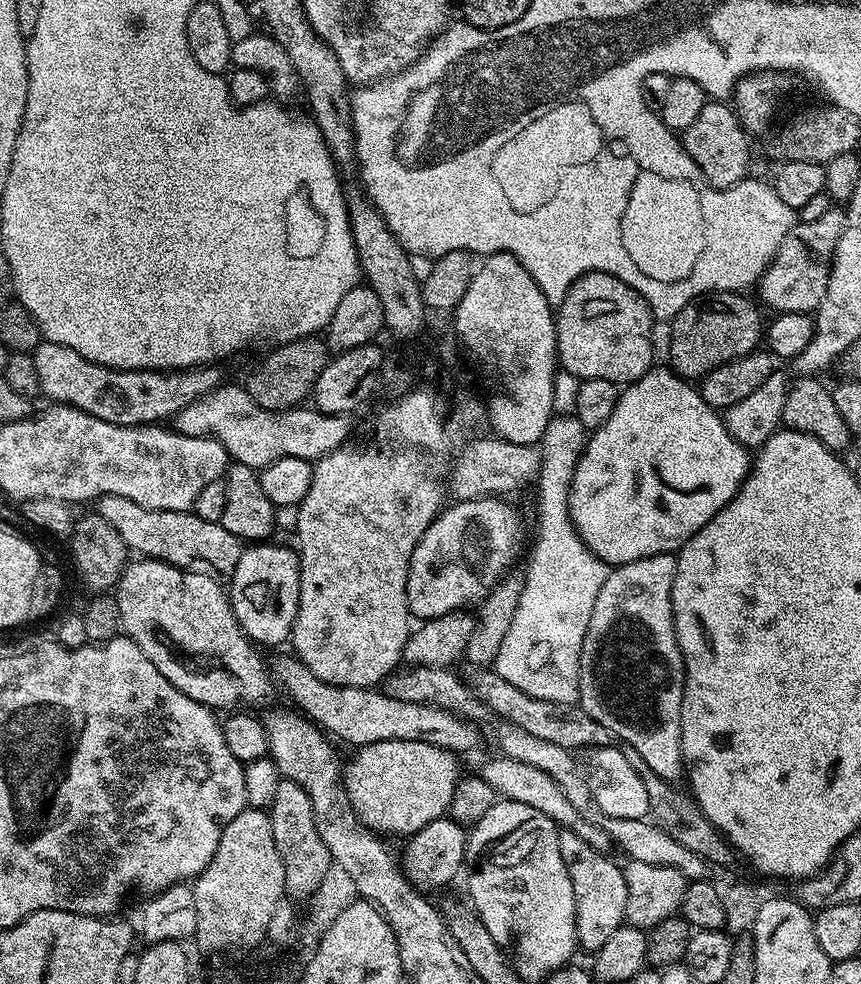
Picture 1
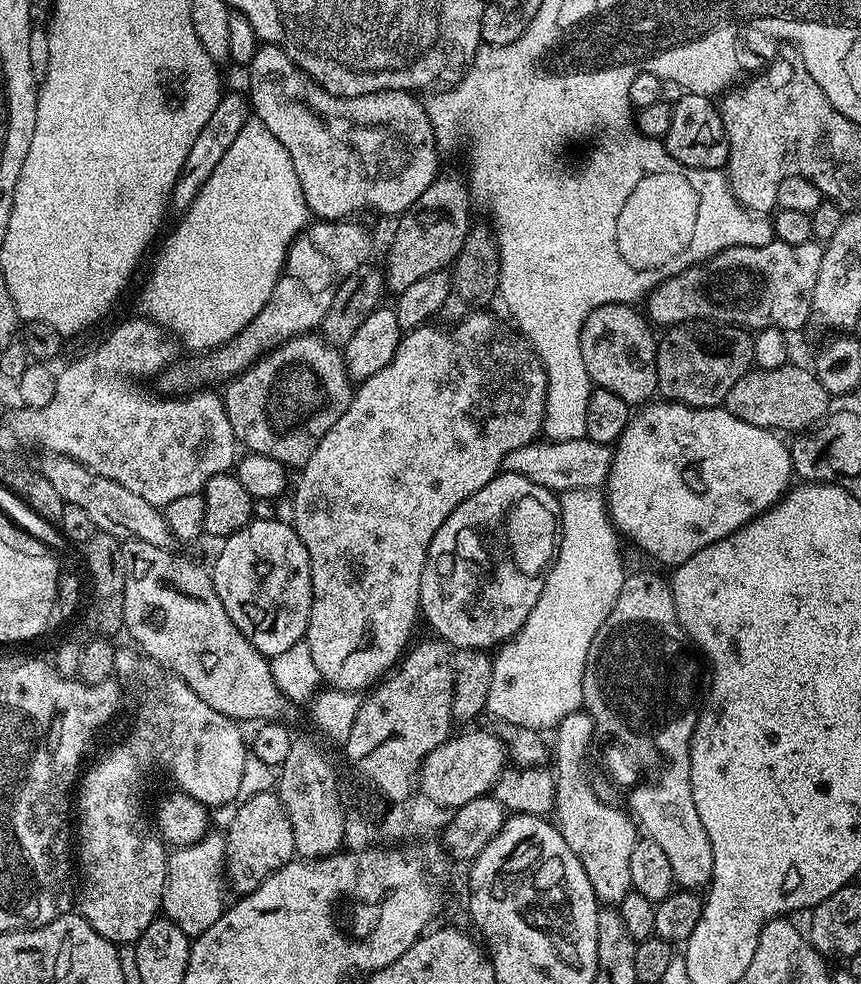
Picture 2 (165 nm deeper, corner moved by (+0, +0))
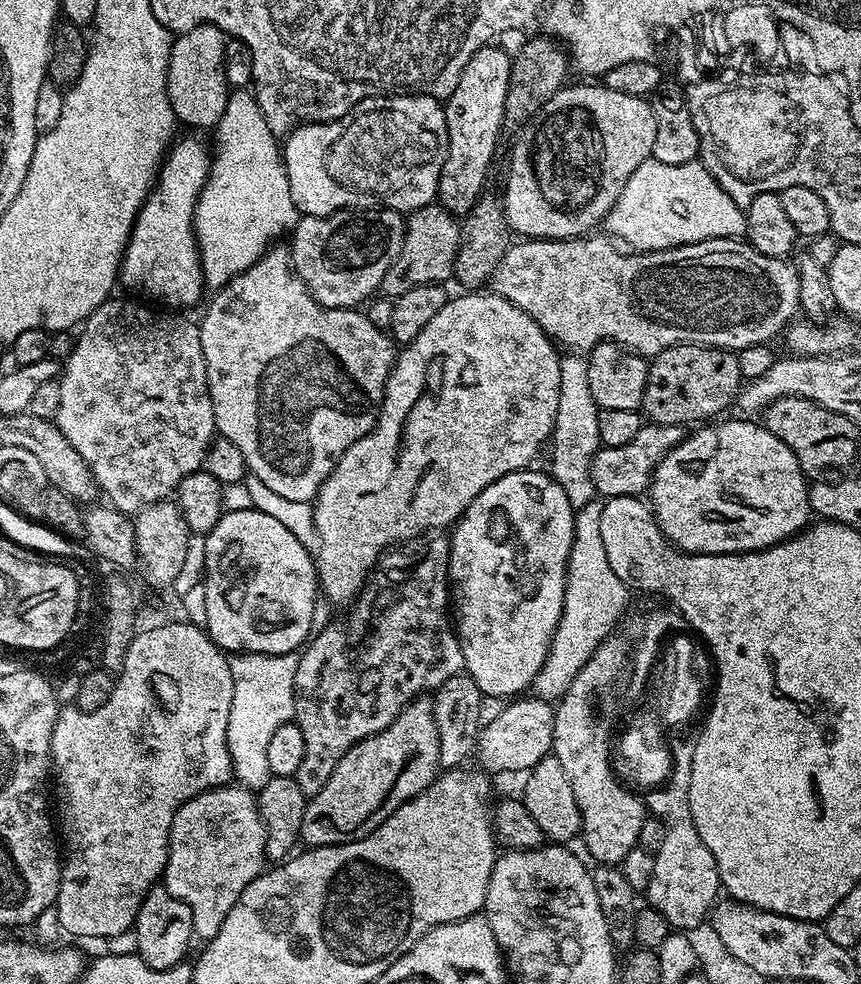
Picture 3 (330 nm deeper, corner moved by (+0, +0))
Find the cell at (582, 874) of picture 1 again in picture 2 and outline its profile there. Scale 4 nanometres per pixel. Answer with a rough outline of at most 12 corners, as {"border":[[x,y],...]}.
{"border":[[591,716],[554,735],[554,823],[597,901],[633,891],[637,825],[600,800],[584,755]]}

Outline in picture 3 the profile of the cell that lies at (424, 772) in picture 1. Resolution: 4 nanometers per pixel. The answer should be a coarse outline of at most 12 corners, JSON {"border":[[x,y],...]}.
{"border":[[505,703],[478,737],[485,773],[527,773],[549,755],[553,705]]}

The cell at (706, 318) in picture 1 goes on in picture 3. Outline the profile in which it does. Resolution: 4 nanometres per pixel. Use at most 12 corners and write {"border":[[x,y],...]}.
{"border":[[675,344],[651,357],[642,412],[708,422],[741,387],[735,351]]}

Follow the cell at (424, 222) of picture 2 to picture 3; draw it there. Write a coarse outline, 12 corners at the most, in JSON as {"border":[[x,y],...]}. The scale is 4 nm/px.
{"border":[[479,48],[443,101],[436,191],[472,211],[504,132],[512,56]]}

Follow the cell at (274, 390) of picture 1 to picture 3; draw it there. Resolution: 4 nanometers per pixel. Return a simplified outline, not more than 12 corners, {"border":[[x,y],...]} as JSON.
{"border":[[433,202],[407,213],[384,276],[395,298],[454,276],[461,221]]}

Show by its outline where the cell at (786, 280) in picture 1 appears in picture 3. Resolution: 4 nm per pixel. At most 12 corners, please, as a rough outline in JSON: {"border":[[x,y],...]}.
{"border":[[727,236],[525,239],[491,291],[557,345],[768,344],[795,263]]}

